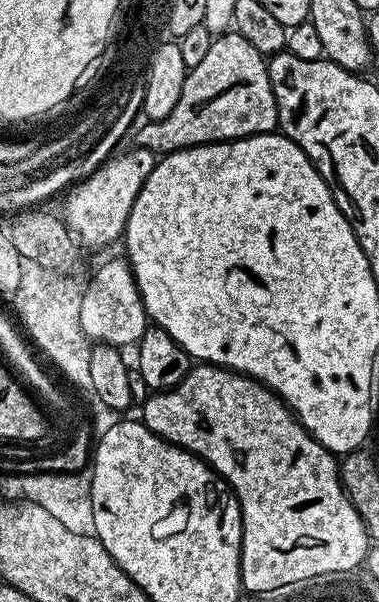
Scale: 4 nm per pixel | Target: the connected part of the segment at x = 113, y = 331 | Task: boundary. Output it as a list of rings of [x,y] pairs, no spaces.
[[[126,258],[111,259],[97,268],[87,287],[80,294],[80,325],[92,342],[113,346],[134,346],[149,326],[149,318],[133,271]]]

